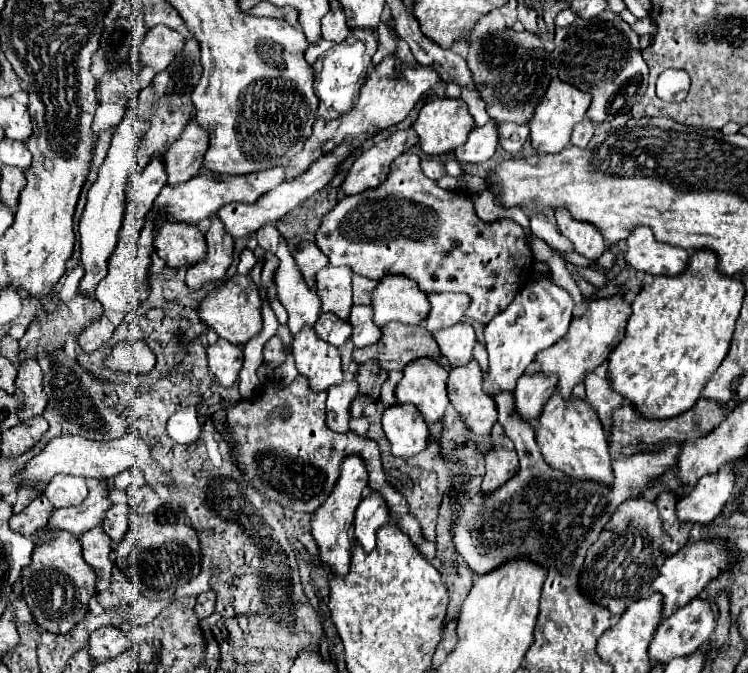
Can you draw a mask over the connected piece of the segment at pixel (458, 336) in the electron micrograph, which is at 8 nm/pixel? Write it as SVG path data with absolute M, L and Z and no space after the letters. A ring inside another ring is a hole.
M461 322L455 328L447 328L433 334L439 344L441 354L451 362L451 366L463 366L473 360L473 348L477 344L477 336L471 324Z

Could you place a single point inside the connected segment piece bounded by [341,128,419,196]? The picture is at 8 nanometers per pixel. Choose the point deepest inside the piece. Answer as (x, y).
(371, 166)

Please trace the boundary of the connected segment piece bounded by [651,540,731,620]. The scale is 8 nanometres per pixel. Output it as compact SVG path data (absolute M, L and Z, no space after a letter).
M695 540L695 542L689 542L685 548L681 548L681 552L669 556L661 564L659 576L651 584L653 590L663 596L661 618L663 620L669 618L675 610L689 604L693 598L697 598L699 592L707 586L707 582L711 582L723 568L729 566L729 560L731 560L729 546L721 544L719 540Z

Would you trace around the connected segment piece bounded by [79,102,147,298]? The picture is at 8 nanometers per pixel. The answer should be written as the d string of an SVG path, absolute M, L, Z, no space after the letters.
M131 102L131 106L127 108L125 118L117 126L117 132L113 136L107 158L105 158L103 166L99 168L99 178L91 186L91 190L87 194L85 212L83 212L81 222L79 222L81 264L85 268L85 278L81 280L81 286L79 286L81 296L95 298L97 284L107 276L107 260L113 254L113 250L117 248L119 232L123 228L123 218L125 218L125 210L127 210L127 192L125 192L125 188L127 188L127 178L131 174L131 162L133 162L133 156L135 156L135 146L137 146L137 140L139 140L139 136L141 136L141 132L145 128L147 128L147 122L139 120L133 114L133 102Z

